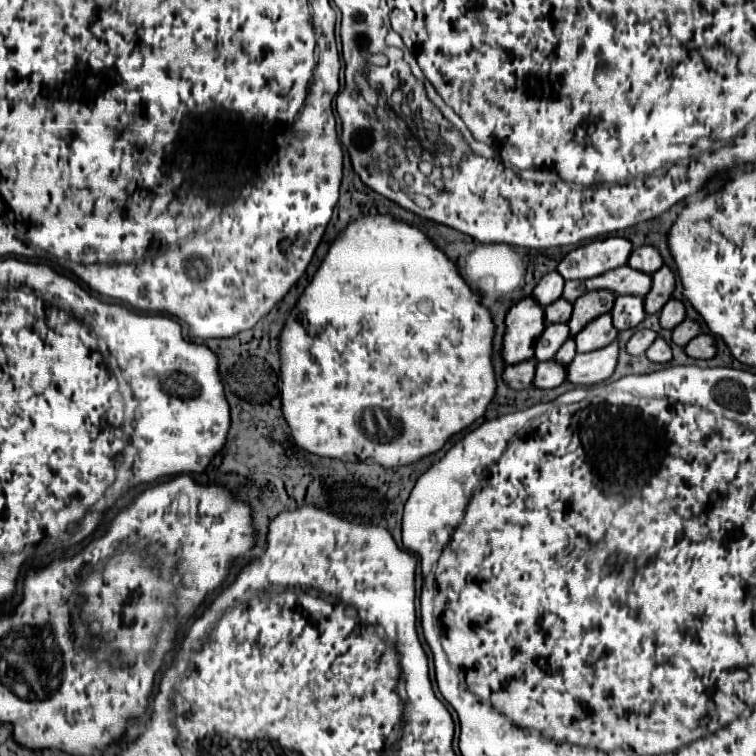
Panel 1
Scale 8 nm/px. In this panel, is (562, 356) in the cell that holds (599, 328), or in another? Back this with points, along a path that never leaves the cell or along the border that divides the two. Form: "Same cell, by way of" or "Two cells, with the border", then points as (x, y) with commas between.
Two cells, with the border (574, 338), (577, 353)

